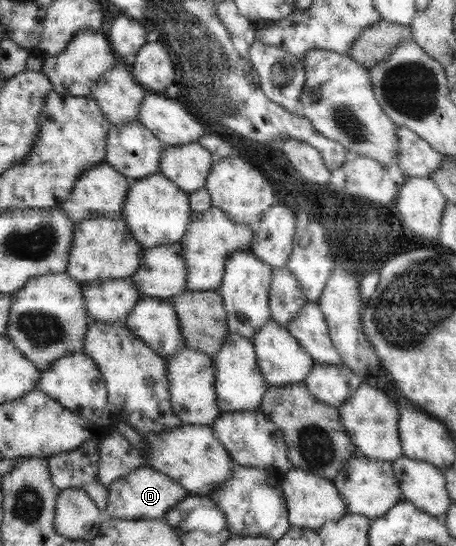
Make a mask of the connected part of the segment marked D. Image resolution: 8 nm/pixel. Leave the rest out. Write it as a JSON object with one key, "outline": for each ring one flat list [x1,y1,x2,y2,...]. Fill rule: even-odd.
{"outline":[[150,466,133,470,128,477,120,477,108,486,105,517,112,519,161,519,179,500,186,498,187,492,174,479,158,472]]}

